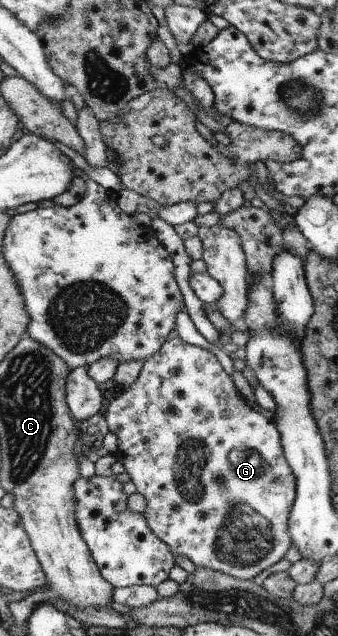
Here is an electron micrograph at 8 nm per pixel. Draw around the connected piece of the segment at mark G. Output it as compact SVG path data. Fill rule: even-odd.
M176 335L170 336L161 350L144 362L136 382L124 389L108 405L104 416L109 430L116 434L119 441L115 457L124 466L131 482L136 486L136 492L147 501L146 510L143 512L146 524L170 548L172 555L186 556L195 567L228 574L238 580L253 580L262 572L282 565L284 556L291 546L290 534L286 530L288 530L290 510L296 501L296 478L284 457L282 434L278 432L274 421L266 420L256 412L256 409L246 404L245 399L236 389L233 378L226 373L212 352L200 346L187 344Z

